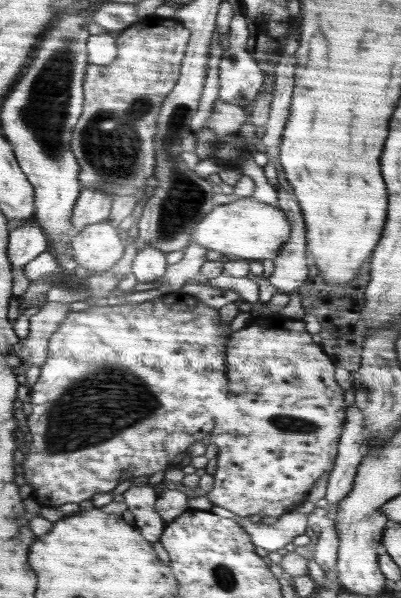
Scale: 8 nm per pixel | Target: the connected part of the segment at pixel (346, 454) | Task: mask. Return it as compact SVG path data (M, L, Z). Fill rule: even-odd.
M356 405L347 407L344 429L338 444L338 455L334 460L334 467L329 473L324 499L330 505L340 503L347 493L354 487L354 477L358 466L362 463L363 453L360 446L364 444L362 413Z

